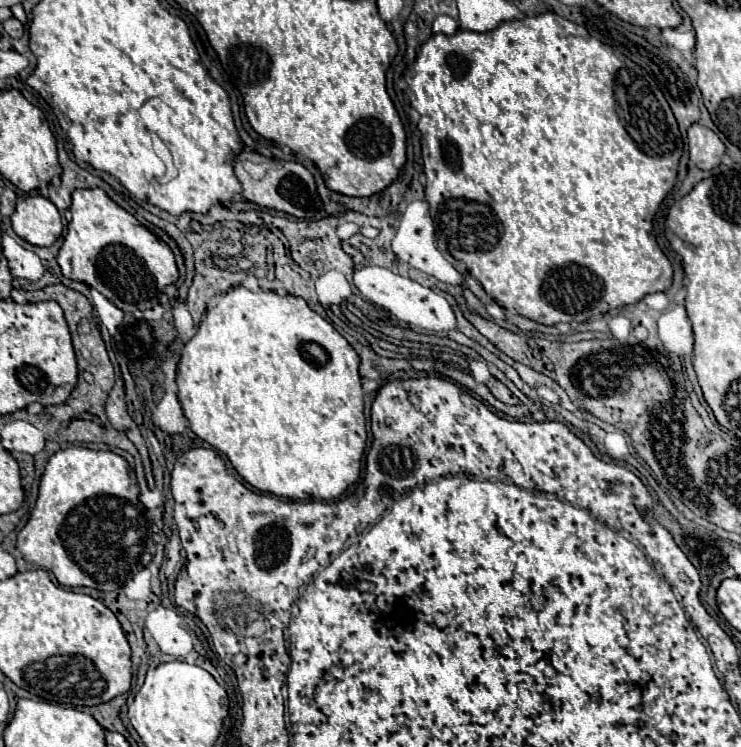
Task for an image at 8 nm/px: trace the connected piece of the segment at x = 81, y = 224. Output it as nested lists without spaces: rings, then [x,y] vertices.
[[[101,188],[75,190],[69,210],[73,220],[57,256],[63,276],[97,288],[123,312],[153,308],[163,288],[177,280],[171,248],[117,206]]]

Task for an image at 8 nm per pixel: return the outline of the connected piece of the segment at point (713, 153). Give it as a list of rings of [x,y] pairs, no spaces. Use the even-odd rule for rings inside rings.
[[[693,124],[687,130],[687,138],[689,158],[699,170],[713,170],[719,166],[721,156],[725,154],[725,144],[713,130]]]

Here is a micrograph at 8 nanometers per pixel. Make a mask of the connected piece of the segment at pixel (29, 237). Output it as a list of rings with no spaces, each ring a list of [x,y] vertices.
[[[19,196],[11,224],[17,236],[35,246],[51,246],[63,230],[55,204],[43,196]]]

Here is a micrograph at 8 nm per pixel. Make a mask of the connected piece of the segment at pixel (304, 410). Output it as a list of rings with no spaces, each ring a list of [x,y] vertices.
[[[239,286],[217,298],[217,302],[205,312],[195,336],[183,344],[177,366],[177,398],[181,402],[185,418],[189,420],[191,430],[201,440],[209,442],[215,450],[225,454],[233,468],[239,472],[239,476],[253,488],[293,500],[333,500],[339,498],[359,478],[361,458],[367,444],[359,362],[361,358],[353,350],[353,346],[329,322],[325,322],[317,312],[313,312],[303,298],[291,294],[279,296],[275,292],[251,292]]]

